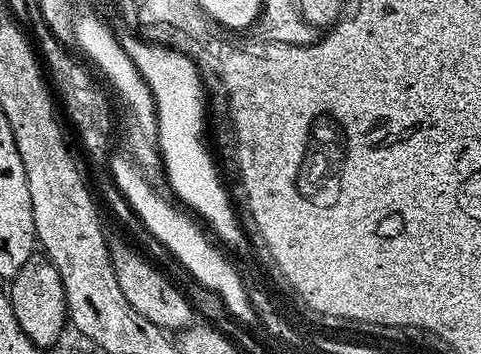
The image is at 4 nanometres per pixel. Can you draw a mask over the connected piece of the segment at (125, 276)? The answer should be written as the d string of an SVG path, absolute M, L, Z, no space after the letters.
M115 240L110 246L110 258L116 271L116 279L120 282L120 291L124 291L124 299L128 299L128 303L133 309L140 311L144 319L156 323L156 327L160 327L163 331L171 331L170 329L181 331L195 320L196 313L192 308L191 298L189 296L186 298L173 285L175 282L166 273L162 274L154 266L157 264L143 256L133 244L125 245L124 242Z

